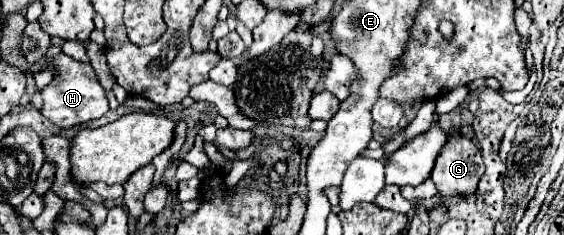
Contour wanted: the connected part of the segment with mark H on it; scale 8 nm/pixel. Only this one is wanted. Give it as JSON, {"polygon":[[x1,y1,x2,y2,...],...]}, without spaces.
{"polygon":[[60,53,54,61,54,67,58,67,58,75,54,75,54,81,42,89,42,115,56,123,60,129,74,127,92,119,98,119,108,113,108,99,104,95,102,85,98,83,94,69,88,63,80,63,64,53]]}

